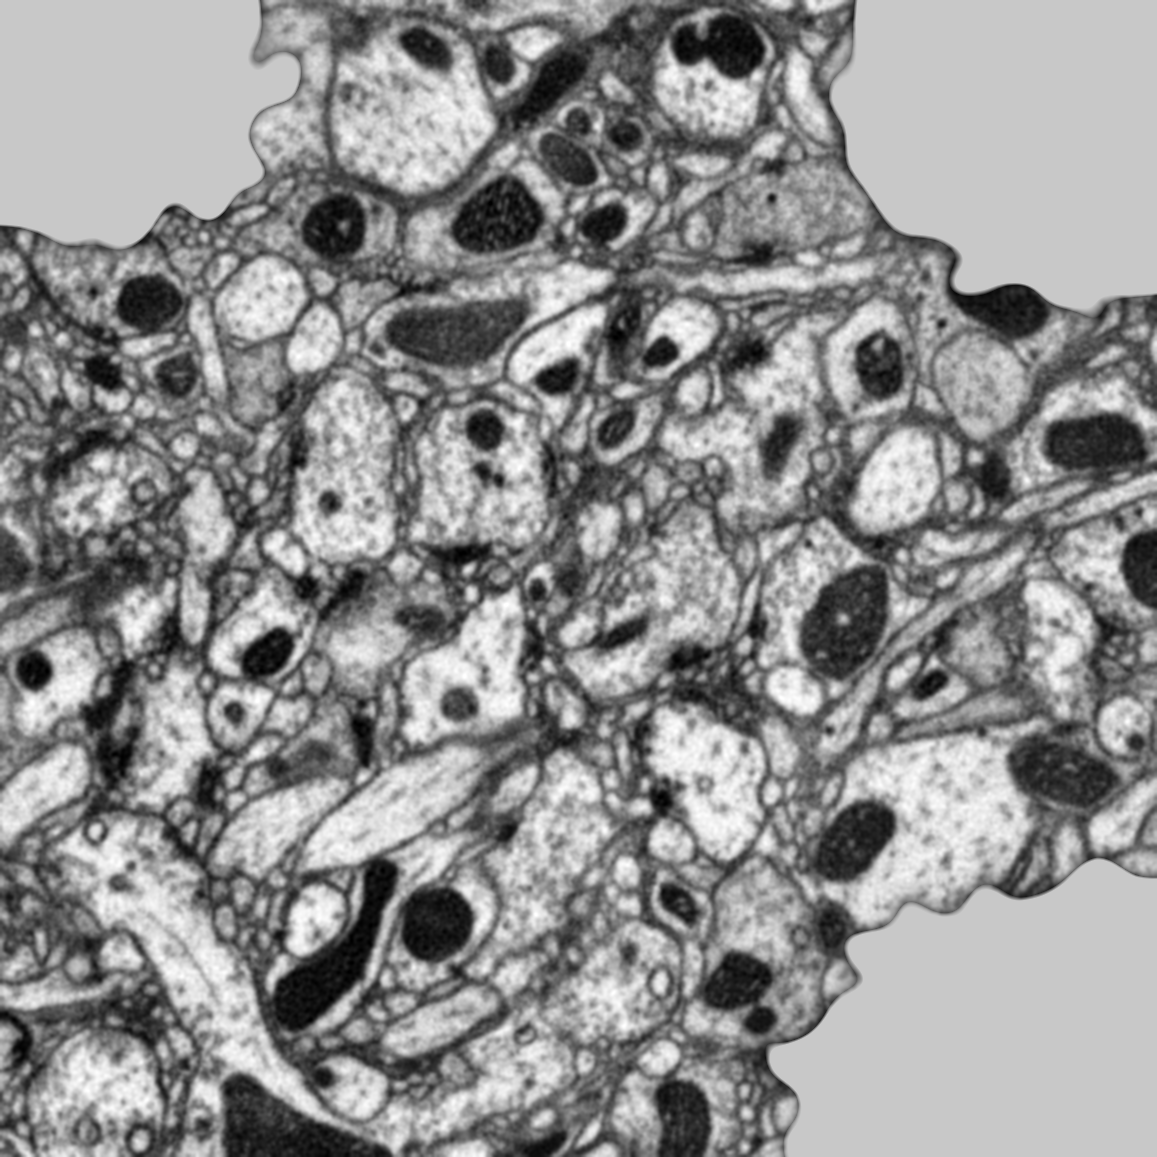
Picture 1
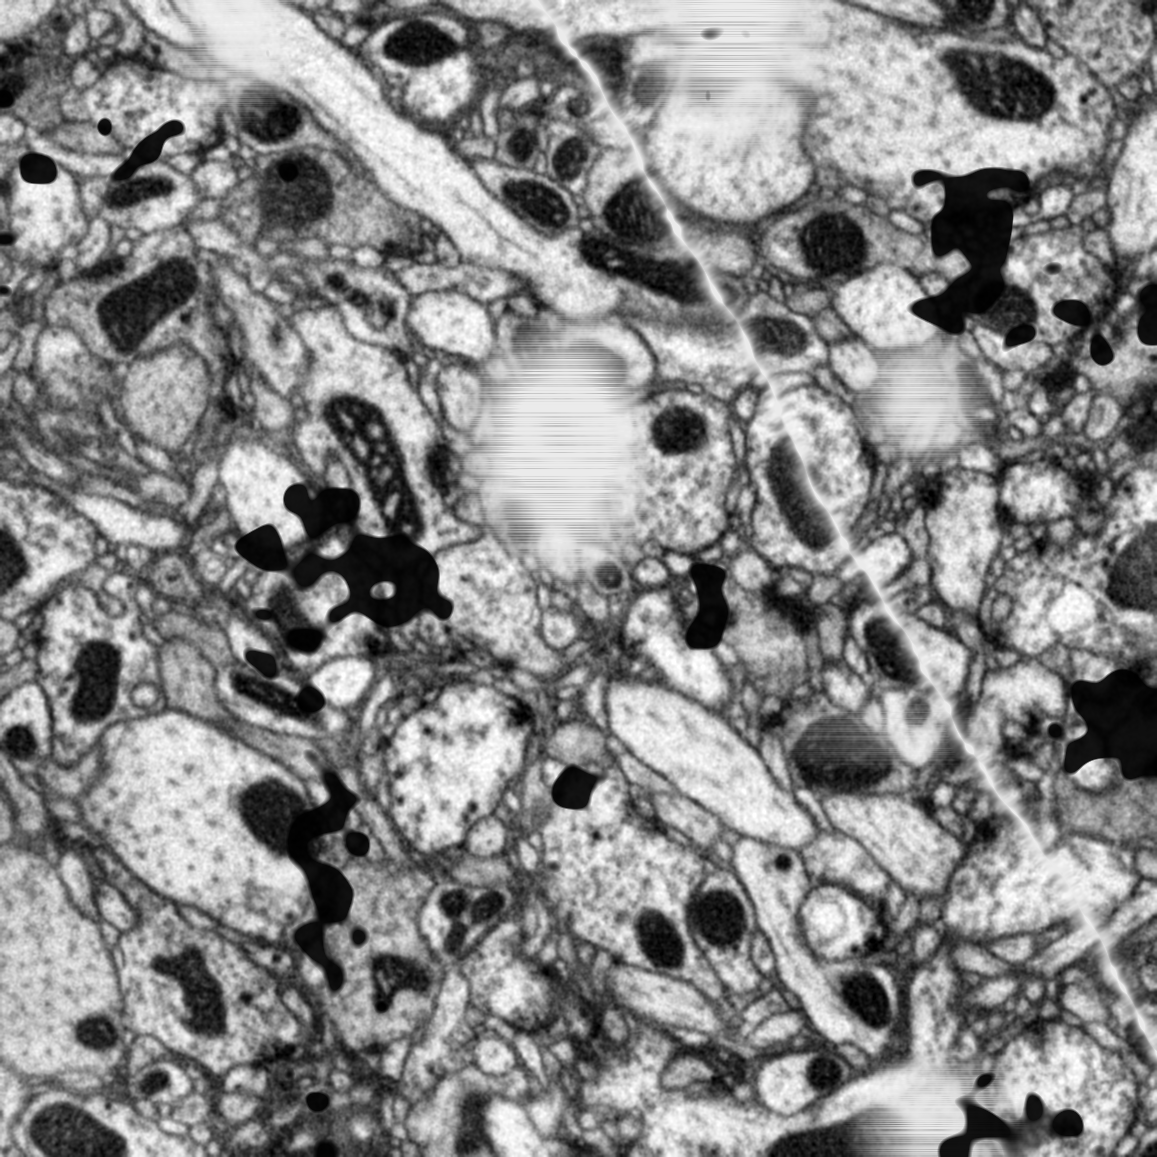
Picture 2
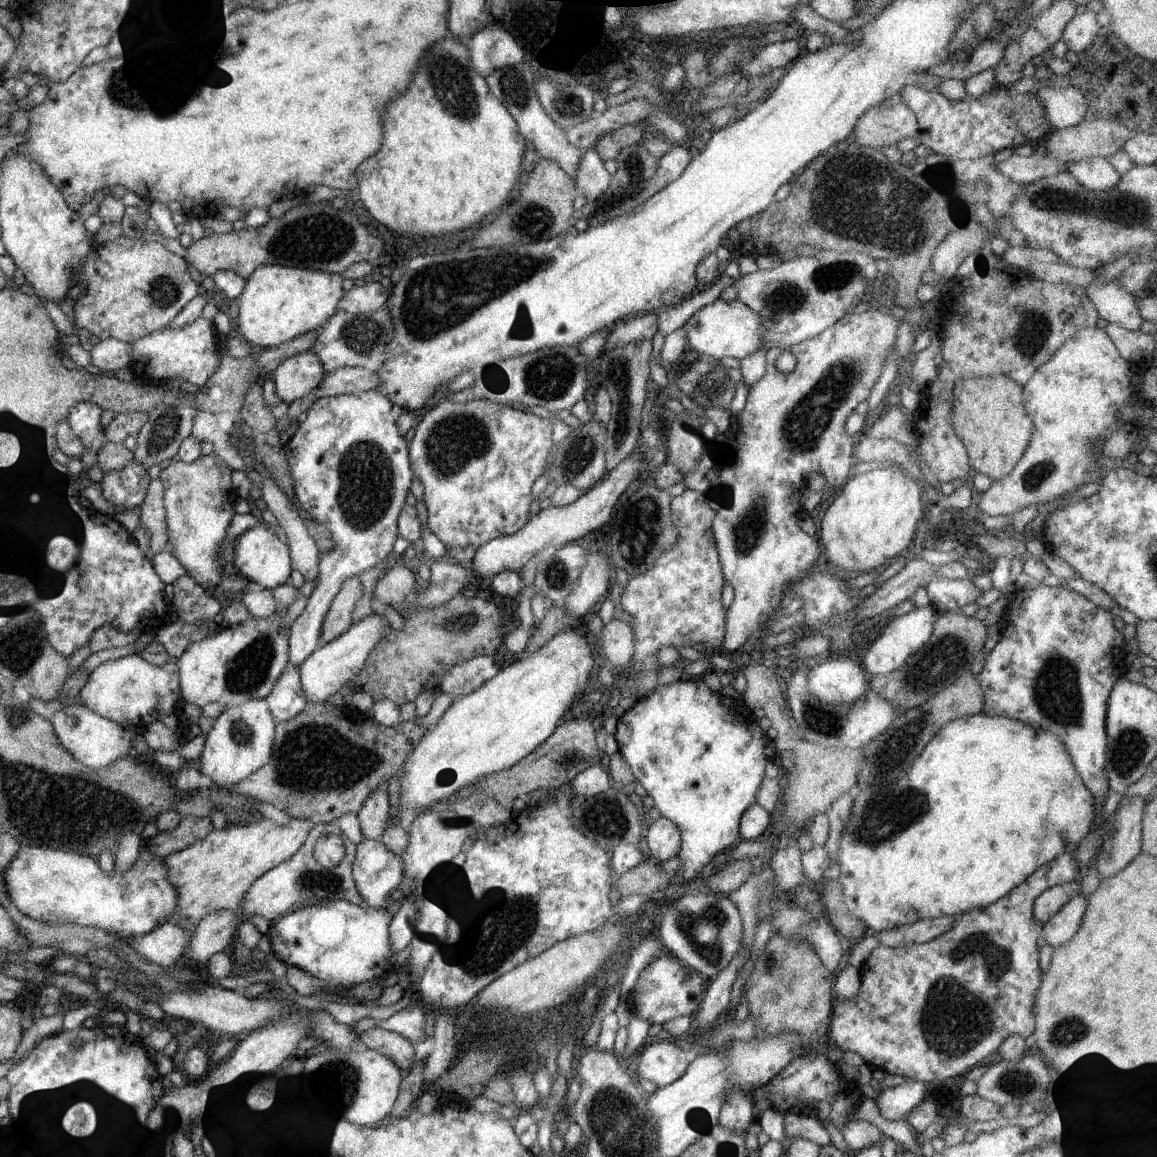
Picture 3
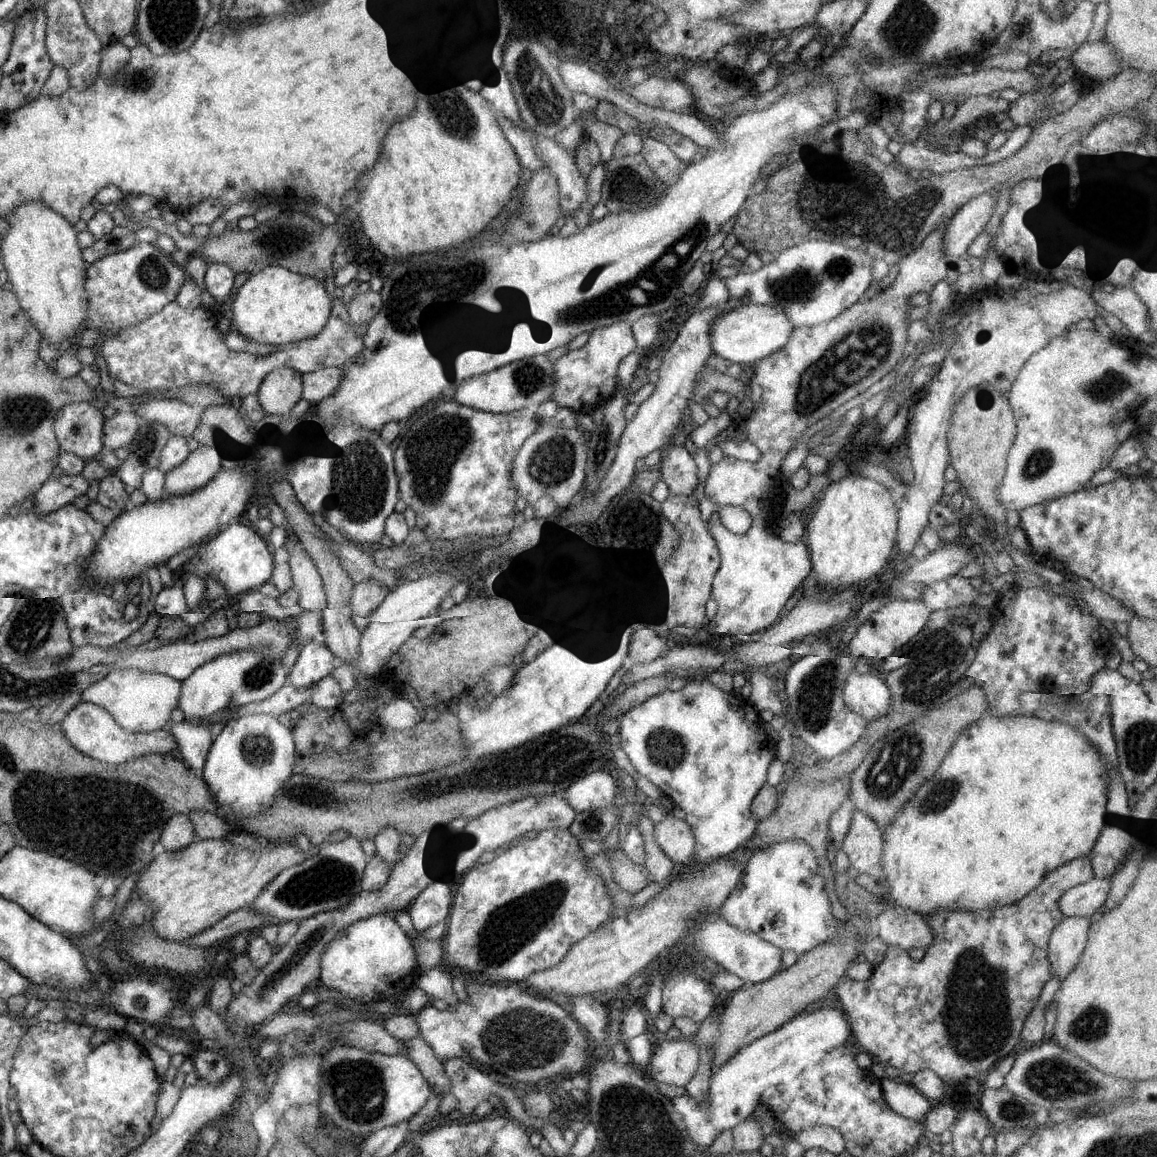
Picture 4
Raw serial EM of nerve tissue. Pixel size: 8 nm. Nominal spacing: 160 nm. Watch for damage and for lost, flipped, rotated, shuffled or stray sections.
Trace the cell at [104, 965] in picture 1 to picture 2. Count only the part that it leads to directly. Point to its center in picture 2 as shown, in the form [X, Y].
[1017, 949]

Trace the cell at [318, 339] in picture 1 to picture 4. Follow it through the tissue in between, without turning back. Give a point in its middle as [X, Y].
[282, 391]

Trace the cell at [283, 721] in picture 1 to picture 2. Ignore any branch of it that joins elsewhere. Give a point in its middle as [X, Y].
[846, 690]

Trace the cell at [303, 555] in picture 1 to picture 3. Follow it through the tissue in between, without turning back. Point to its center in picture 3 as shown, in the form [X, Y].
[260, 557]

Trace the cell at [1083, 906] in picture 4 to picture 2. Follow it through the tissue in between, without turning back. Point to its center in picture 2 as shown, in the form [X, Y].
[112, 906]

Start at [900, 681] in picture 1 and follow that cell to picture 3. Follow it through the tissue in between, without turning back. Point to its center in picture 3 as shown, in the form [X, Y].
[903, 637]

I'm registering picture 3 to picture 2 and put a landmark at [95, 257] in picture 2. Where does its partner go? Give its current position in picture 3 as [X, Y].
[1058, 263]

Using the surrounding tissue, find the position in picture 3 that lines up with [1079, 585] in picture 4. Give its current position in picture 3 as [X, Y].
[1090, 586]

